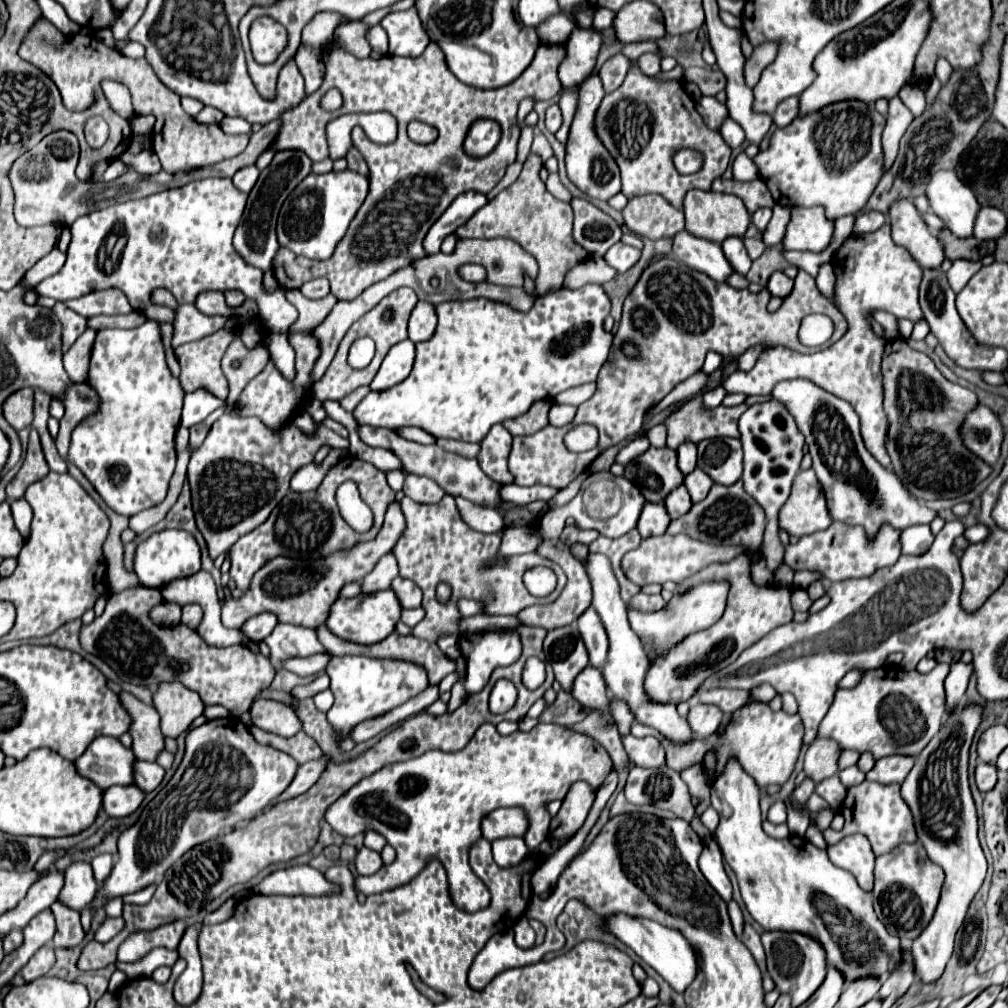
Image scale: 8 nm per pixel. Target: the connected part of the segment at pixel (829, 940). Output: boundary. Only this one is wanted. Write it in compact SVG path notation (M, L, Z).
M735 760L727 764L727 772L711 786L711 804L721 816L715 834L725 860L737 874L741 896L755 922L765 930L797 930L819 938L829 964L835 964L847 980L859 976L881 976L885 980L901 944L875 916L871 892L859 888L851 872L835 866L827 850L819 850L809 840L803 844L803 838L795 836L787 840L767 836L761 828L759 796L761 790L755 780Z

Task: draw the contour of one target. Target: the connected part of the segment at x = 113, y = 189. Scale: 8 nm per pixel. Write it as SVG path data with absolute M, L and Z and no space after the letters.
M59 130L49 136L45 136L35 148L27 150L23 156L19 156L11 168L11 184L15 190L15 218L19 224L25 226L45 226L53 224L57 228L71 226L79 216L89 214L93 210L107 208L117 202L127 202L131 198L143 198L147 194L155 194L167 188L183 186L189 180L187 174L175 174L167 176L161 172L159 176L135 176L135 174L123 174L113 182L81 182L75 176L77 164L67 164L67 152L79 152L79 140L73 132Z

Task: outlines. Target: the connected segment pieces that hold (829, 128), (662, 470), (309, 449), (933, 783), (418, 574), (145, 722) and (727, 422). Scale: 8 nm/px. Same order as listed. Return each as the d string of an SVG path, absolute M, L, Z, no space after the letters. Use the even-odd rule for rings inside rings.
M841 100L819 108L817 112L797 116L789 126L777 128L767 150L761 150L753 162L759 168L761 180L767 184L775 204L781 206L825 206L829 220L837 220L845 214L857 214L883 176L883 144L881 132L885 128L885 116L875 106L861 100Z
M667 446L649 448L625 468L625 476L639 486L647 502L655 504L663 504L665 498L685 480L677 466L677 454Z
M223 414L213 424L203 444L191 452L187 468L197 528L203 534L213 560L219 554L225 554L237 538L267 520L271 510L289 492L291 476L301 466L311 464L323 445L347 449L349 440L325 426L319 426L319 436L315 436L315 440L307 440L293 424L271 430L257 416Z
M977 702L957 706L953 712L949 712L941 724L941 730L917 756L915 766L901 784L901 798L913 814L919 842L925 846L927 856L945 872L945 884L935 916L923 930L923 936L913 940L911 946L915 970L923 982L935 982L943 974L953 954L955 934L961 928L967 908L987 874L987 860L977 838L977 810L967 774L969 748L981 720L983 706Z
M405 496L399 504L403 508L407 528L403 536L399 538L399 542L395 544L393 554L399 564L399 576L413 580L423 590L423 608L427 614L413 628L413 634L419 636L421 640L437 644L441 636L457 634L461 618L463 618L457 606L459 600L461 598L479 600L479 596L487 596L487 584L491 584L491 592L495 592L495 598L497 598L497 600L491 600L491 610L487 610L487 614L519 614L527 606L553 602L561 594L567 582L565 572L559 568L559 564L551 562L545 556L539 556L537 552L529 552L521 556L505 556L505 558L495 560L493 564L487 564L499 554L499 546L501 546L501 540L507 528L501 528L495 534L483 534L483 532L473 530L461 518L461 512L455 506L455 500L451 496L443 496L443 500L437 504L419 504ZM539 564L555 570L559 578L557 588L543 598L531 596L523 584L525 570L539 566ZM439 582L447 582L453 588L453 600L449 604L439 604L435 598L435 588Z
M123 692L119 700L123 700L123 706L131 712L133 718L129 734L133 736L133 752L137 760L157 762L157 756L165 750L165 736L159 726L159 714L155 708L145 706L129 692Z
M695 396L693 400L681 404L677 410L673 410L665 418L667 428L667 446L677 450L683 442L695 442L707 438L719 438L719 436L733 436L739 438L739 430L735 420L745 412L747 404L739 404L733 408L717 406L717 408L701 408L703 398ZM697 410L697 412L689 412ZM687 416L687 418L685 418Z

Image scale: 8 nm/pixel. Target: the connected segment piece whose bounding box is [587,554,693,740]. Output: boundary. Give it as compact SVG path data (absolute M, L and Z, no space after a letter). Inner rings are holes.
M589 554L587 574L589 574L591 586L593 586L593 608L597 610L603 626L607 628L607 636L609 636L609 656L607 656L607 664L603 666L603 676L609 686L609 694L623 700L629 706L629 710L633 712L637 722L659 730L669 740L687 740L687 738L691 740L693 738L691 728L689 728L687 720L677 714L675 704L653 702L645 692L643 682L645 682L645 674L649 668L649 654L645 652L639 636L631 630L631 624L627 620L627 604L619 596L619 584L611 572L609 560L599 554Z

